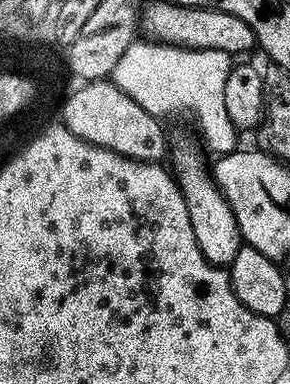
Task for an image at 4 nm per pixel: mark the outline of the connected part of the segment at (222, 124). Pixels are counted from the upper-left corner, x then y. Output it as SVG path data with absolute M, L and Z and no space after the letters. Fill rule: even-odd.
M154 41L137 42L130 42L123 57L119 57L119 65L115 65L111 82L123 89L131 101L143 105L147 113L158 117L190 115L201 130L200 142L206 148L209 146L217 151L218 156L228 155L234 150L238 146L239 131L231 117L227 117L227 101L223 101L223 89L227 89L227 77L231 70L231 56L223 51L189 50Z

